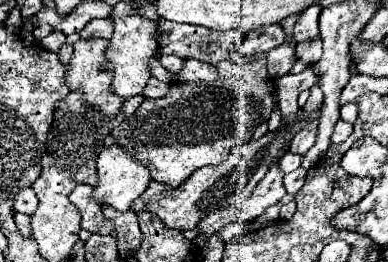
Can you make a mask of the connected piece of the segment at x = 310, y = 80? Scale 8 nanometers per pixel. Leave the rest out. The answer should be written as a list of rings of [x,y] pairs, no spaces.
[[[309,66],[307,70],[295,74],[295,76],[281,76],[277,80],[277,96],[279,96],[279,110],[281,110],[281,116],[287,118],[287,120],[293,120],[295,118],[295,112],[299,110],[297,106],[297,96],[299,92],[303,90],[309,90],[313,84],[317,84],[317,74],[315,74],[315,68]]]

